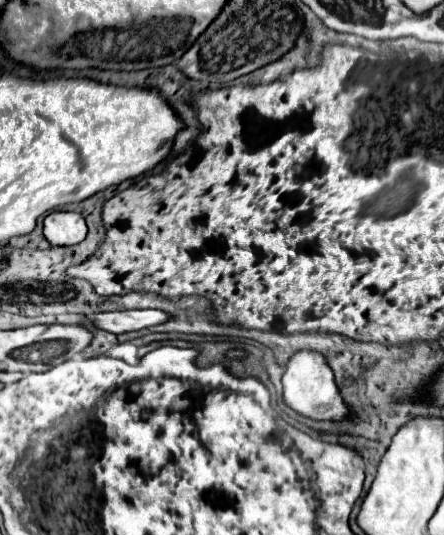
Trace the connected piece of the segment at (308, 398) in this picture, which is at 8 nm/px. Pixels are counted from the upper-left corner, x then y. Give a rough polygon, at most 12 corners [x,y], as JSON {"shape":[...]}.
{"shape":[[301,350],[283,376],[283,400],[319,422],[345,422],[325,358]]}

